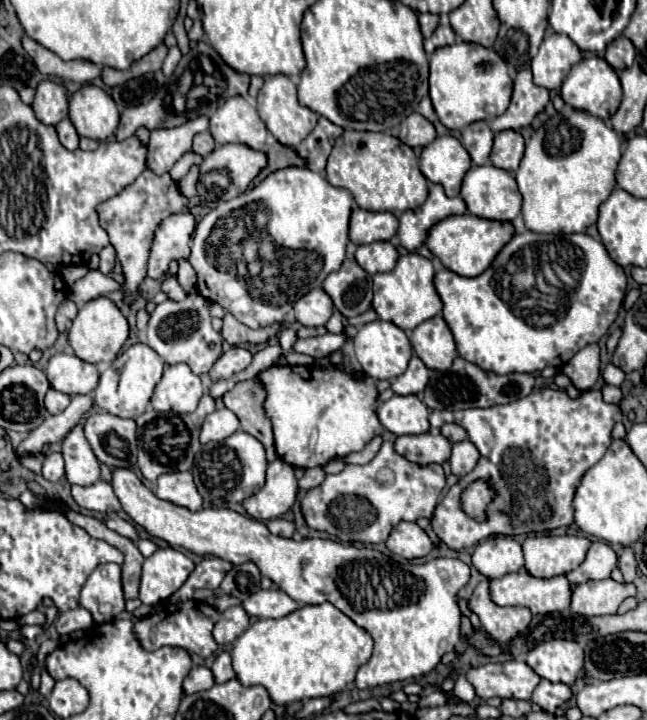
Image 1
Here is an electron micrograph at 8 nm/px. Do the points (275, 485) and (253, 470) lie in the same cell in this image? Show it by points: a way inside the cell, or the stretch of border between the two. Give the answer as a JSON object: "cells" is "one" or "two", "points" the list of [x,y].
{"cells":"two","points":[[241,504],[247,497],[254,495],[265,485],[268,463]]}

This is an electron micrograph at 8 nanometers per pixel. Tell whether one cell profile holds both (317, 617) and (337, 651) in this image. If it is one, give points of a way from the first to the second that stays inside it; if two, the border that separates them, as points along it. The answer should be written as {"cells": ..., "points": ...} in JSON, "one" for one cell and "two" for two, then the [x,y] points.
{"cells":"one","points":[[332,636]]}

